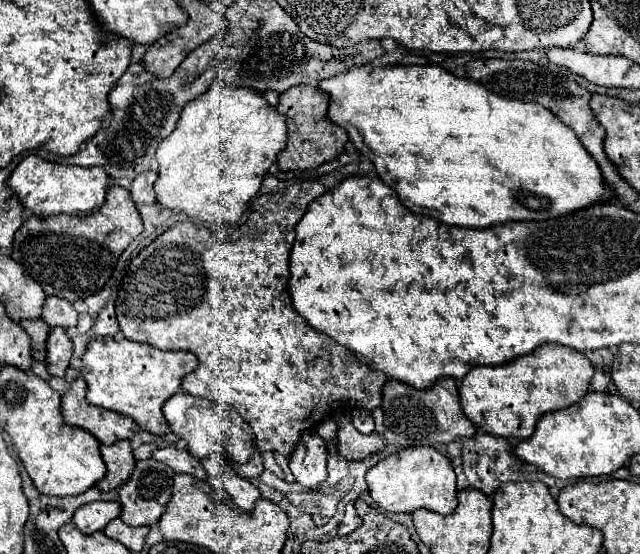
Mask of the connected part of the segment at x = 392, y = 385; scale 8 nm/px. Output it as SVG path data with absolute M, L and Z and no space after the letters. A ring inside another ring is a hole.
M441 378L427 390L415 390L399 380L389 380L383 386L381 410L385 416L385 426L391 432L411 438L419 444L449 444L457 438L471 438L473 434L477 434L477 428L461 410L457 384L453 378Z

